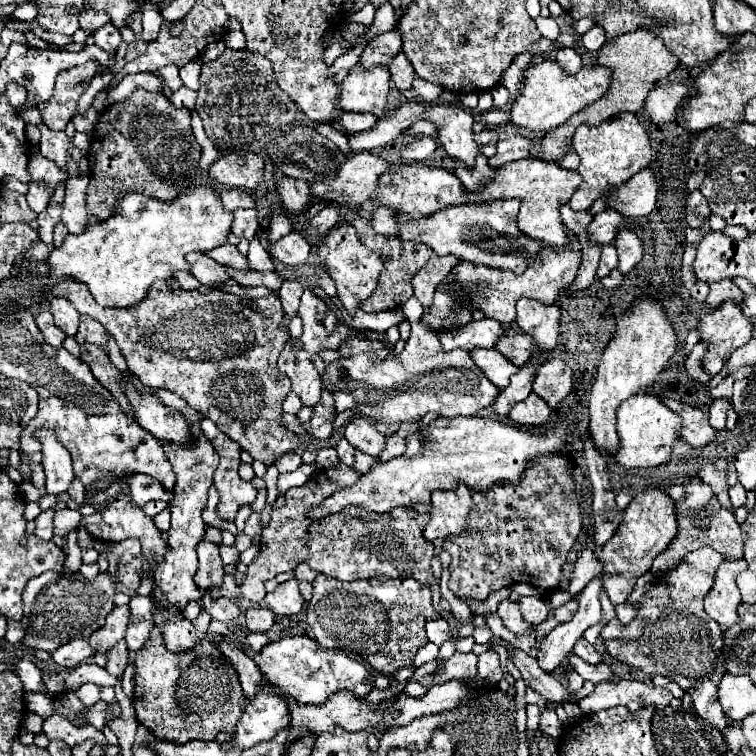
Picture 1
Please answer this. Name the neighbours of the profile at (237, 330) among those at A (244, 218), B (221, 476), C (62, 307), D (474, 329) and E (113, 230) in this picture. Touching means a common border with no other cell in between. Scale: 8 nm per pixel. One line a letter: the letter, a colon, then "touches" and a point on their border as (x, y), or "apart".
A: apart
B: touches (224, 433)
C: touches (69, 301)
D: apart
E: touches (100, 303)

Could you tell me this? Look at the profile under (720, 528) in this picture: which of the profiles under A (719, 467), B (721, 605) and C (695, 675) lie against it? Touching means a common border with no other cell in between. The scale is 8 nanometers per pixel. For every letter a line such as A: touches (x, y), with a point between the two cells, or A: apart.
A: touches (714, 493)
B: touches (733, 559)
C: touches (693, 551)

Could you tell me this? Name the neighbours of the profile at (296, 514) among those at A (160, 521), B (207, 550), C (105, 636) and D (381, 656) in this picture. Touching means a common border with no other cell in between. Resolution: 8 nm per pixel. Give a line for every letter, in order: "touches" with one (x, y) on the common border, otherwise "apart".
A: apart
B: apart
C: apart
D: touches (374, 577)

